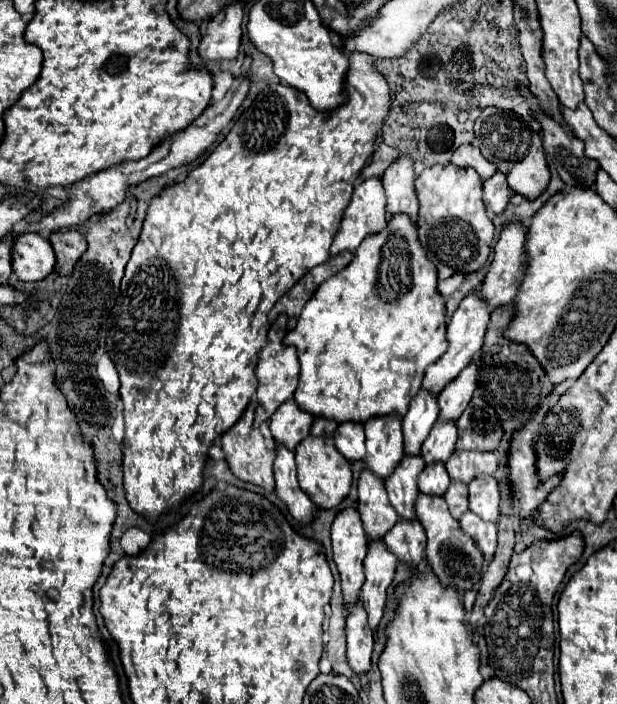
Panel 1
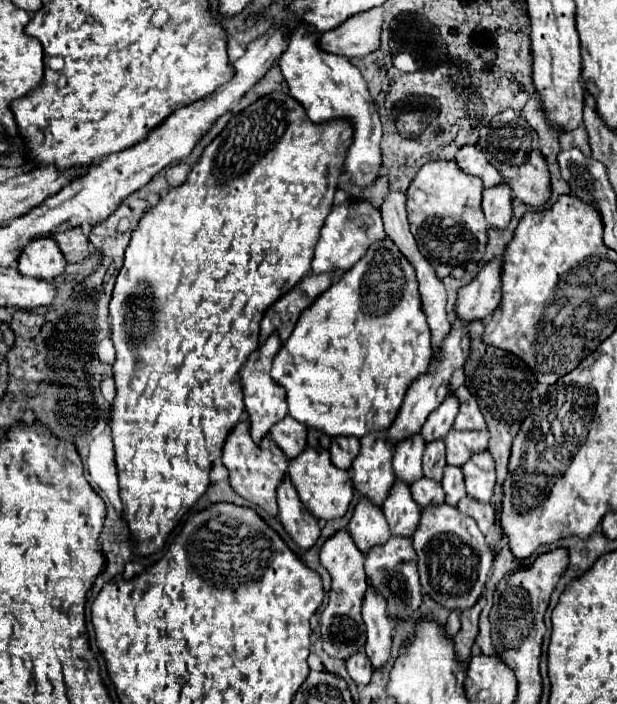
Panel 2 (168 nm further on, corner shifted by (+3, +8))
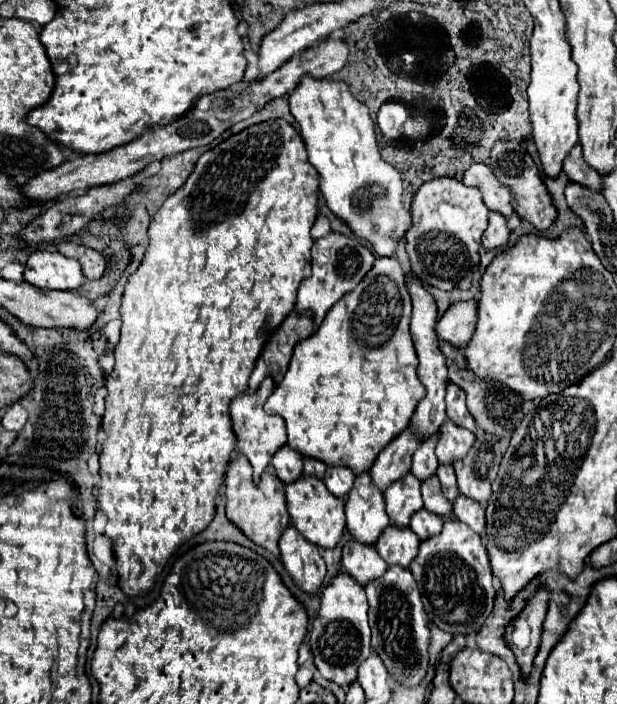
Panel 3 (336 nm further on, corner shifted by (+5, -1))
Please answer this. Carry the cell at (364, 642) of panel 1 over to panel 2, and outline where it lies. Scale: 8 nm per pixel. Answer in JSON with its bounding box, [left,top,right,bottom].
[345,652,373,688]

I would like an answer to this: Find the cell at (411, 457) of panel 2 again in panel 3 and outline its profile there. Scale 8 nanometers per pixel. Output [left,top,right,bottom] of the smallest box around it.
[385,473,423,527]

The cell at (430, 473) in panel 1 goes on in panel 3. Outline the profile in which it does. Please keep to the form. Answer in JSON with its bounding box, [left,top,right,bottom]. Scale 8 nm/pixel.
[411,509,443,541]

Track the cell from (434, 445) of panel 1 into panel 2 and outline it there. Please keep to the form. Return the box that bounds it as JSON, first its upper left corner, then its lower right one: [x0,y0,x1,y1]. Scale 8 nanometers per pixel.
[423,440,445,480]

